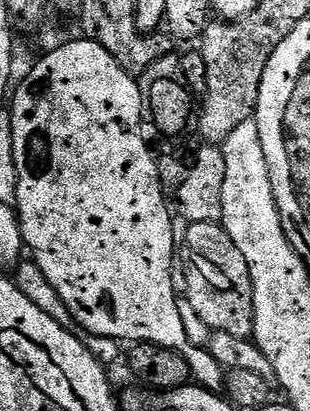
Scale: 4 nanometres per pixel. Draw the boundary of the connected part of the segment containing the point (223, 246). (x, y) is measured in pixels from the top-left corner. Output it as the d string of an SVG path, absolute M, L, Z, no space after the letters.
M190 223L185 228L186 234L180 237L180 277L186 280L186 301L191 311L214 333L249 338L254 324L254 299L248 295L250 272L245 259L221 224Z

